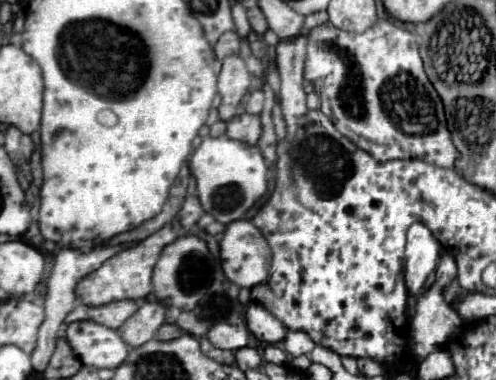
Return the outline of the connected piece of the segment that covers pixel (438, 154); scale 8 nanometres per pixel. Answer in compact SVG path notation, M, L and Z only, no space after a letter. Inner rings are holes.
M378 21L364 33L350 33L324 23L308 31L308 55L304 63L304 79L314 85L320 97L320 111L334 127L368 151L378 161L390 159L422 159L438 167L454 167L458 151L454 151L442 101L428 81L416 47L416 37L390 21Z

